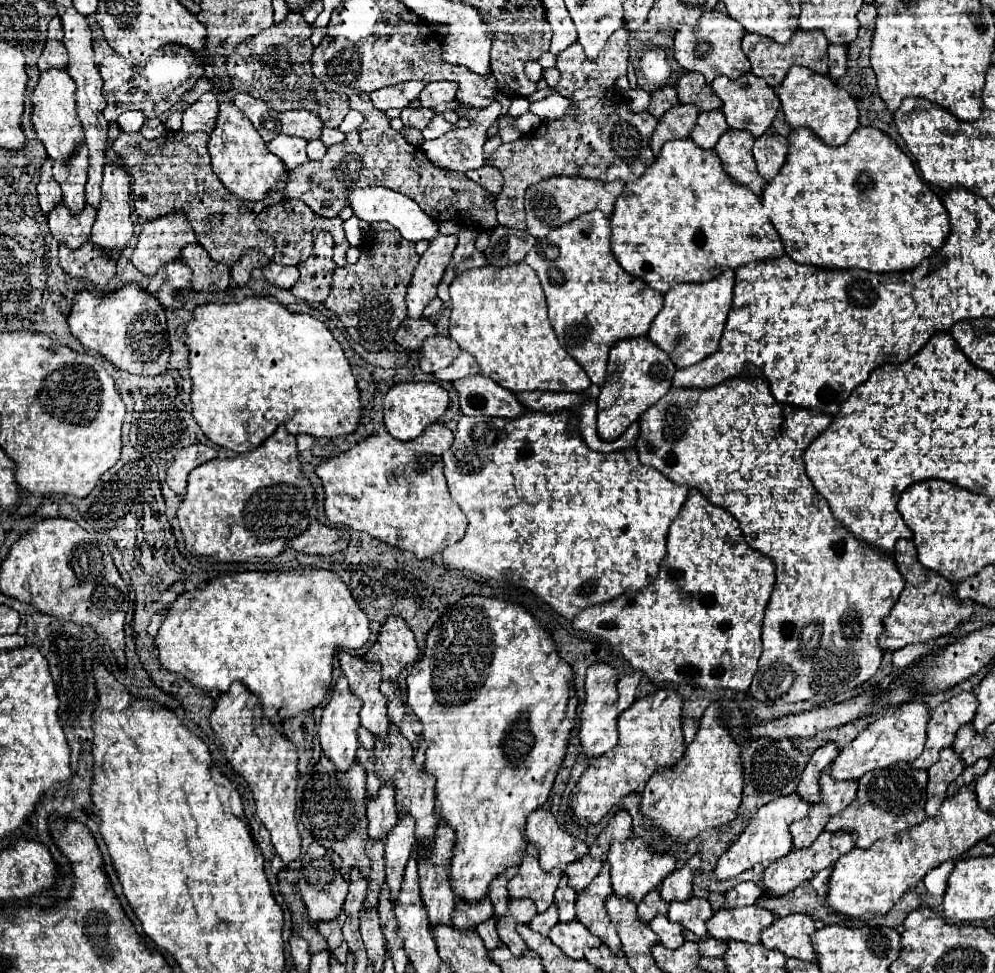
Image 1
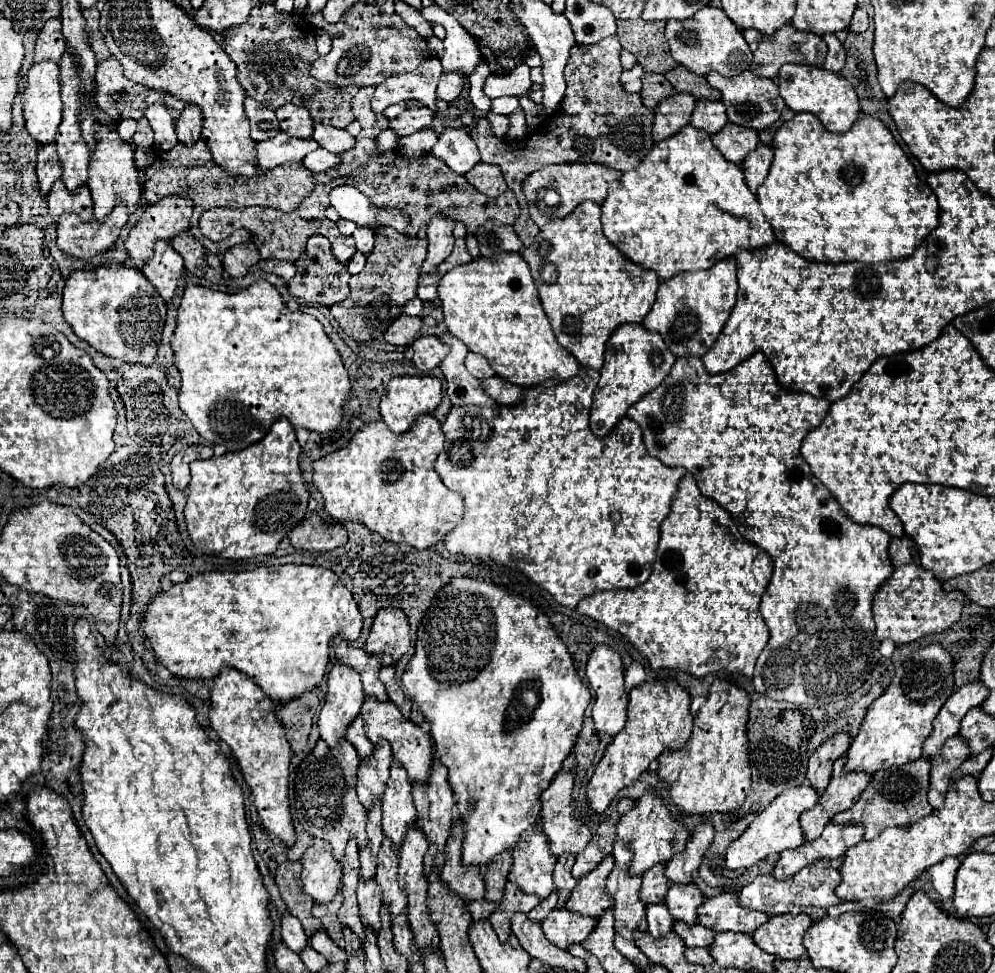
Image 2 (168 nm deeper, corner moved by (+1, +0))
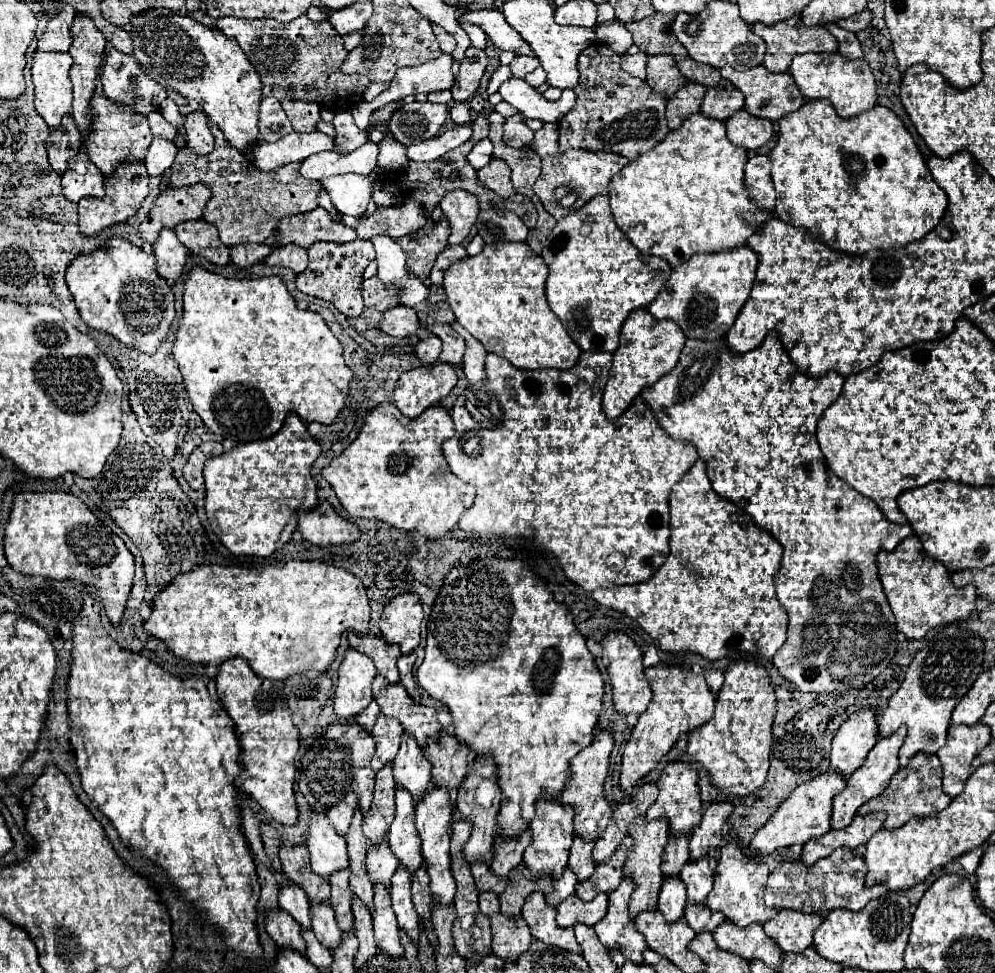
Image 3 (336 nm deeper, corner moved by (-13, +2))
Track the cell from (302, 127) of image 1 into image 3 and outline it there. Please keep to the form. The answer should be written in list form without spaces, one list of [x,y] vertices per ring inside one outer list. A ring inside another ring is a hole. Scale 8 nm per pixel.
[[[286,99],[282,101],[282,109],[286,111],[294,131],[316,131],[316,123],[320,119],[320,105],[304,99]]]

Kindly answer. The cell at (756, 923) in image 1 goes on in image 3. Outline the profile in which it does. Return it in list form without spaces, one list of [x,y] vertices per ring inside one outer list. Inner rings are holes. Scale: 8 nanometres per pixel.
[[[728,841],[720,849],[720,859],[714,873],[714,889],[710,891],[706,905],[712,911],[724,913],[726,919],[736,923],[738,927],[748,927],[752,923],[766,923],[768,919],[774,919],[778,911],[764,905],[764,883],[768,879],[768,873],[770,871],[766,863],[756,863],[742,851],[738,841]]]

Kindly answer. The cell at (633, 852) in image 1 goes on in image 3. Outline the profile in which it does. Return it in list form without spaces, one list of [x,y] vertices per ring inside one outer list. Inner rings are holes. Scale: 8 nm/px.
[[[672,761],[664,767],[660,779],[658,779],[658,799],[652,803],[652,807],[646,813],[646,819],[658,819],[666,817],[670,823],[670,833],[672,835],[690,835],[692,829],[700,823],[702,819],[702,799],[700,799],[700,785],[698,785],[698,769],[692,763],[686,761]]]

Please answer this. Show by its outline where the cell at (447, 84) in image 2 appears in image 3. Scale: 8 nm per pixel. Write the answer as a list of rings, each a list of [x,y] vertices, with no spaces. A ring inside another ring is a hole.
[[[470,47],[466,51],[466,55],[460,63],[460,73],[450,89],[454,101],[468,101],[470,97],[474,97],[486,65],[488,65],[488,55],[484,49]]]

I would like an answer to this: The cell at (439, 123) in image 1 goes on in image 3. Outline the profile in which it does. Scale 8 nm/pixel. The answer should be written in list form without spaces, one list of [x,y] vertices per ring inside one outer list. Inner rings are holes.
[[[440,55],[438,59],[434,59],[430,63],[424,63],[424,65],[398,69],[394,79],[388,83],[388,89],[384,89],[378,97],[374,97],[368,103],[360,101],[352,109],[356,127],[366,131],[370,113],[384,107],[388,101],[392,103],[392,101],[400,101],[406,95],[450,89],[452,83],[454,83],[454,77],[452,77],[450,69],[452,69],[452,57],[450,55]]]

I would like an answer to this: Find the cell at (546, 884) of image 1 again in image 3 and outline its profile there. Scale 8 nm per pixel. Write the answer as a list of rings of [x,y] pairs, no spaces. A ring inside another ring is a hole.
[[[540,795],[536,799],[536,817],[530,823],[532,829],[532,843],[524,851],[524,863],[532,873],[562,873],[568,863],[568,851],[572,845],[574,829],[572,829],[574,809],[562,805],[556,797]]]

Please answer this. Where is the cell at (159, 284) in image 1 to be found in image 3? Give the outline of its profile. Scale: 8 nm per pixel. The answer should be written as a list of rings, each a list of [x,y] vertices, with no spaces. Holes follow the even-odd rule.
[[[162,229],[154,243],[156,271],[166,281],[176,281],[182,275],[182,267],[188,257],[188,249],[178,241],[172,229]]]

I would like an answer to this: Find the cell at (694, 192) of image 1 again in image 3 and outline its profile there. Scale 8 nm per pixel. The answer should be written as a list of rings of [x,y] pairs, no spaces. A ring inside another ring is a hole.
[[[692,113],[684,119],[680,129],[670,131],[662,143],[630,161],[618,175],[614,175],[614,179],[610,179],[608,197],[614,221],[642,253],[664,257],[672,267],[678,267],[700,251],[728,251],[732,247],[742,247],[770,217],[770,213],[760,211],[748,197],[744,187],[746,161],[748,151],[728,141],[722,121]]]

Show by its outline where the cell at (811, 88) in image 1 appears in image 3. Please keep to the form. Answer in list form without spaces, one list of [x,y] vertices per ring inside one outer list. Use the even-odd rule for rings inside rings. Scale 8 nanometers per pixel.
[[[804,53],[796,55],[790,65],[790,73],[798,83],[804,99],[830,99],[836,113],[844,119],[862,111],[870,111],[876,105],[874,75],[864,59],[842,59],[836,53]]]

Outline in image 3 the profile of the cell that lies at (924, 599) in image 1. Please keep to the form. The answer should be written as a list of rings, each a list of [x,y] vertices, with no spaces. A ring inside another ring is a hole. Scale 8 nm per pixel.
[[[916,535],[906,537],[894,551],[880,551],[876,561],[884,593],[892,613],[896,615],[896,629],[902,631],[908,639],[922,639],[936,625],[966,619],[974,611],[974,585],[966,585],[962,589],[954,587],[950,581],[950,571],[934,557],[926,555]]]

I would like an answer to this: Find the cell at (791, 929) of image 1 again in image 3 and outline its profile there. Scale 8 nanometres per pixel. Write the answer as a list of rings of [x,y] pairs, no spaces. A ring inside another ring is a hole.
[[[790,909],[778,911],[778,915],[764,923],[764,931],[770,939],[778,943],[782,951],[802,953],[804,949],[812,947],[812,935],[822,923],[822,917],[812,913],[796,913]]]

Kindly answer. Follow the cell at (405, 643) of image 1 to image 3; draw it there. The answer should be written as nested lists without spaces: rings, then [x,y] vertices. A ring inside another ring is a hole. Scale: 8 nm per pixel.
[[[402,593],[384,605],[380,617],[382,639],[400,645],[402,653],[410,653],[420,643],[420,621],[422,605],[416,593]]]

